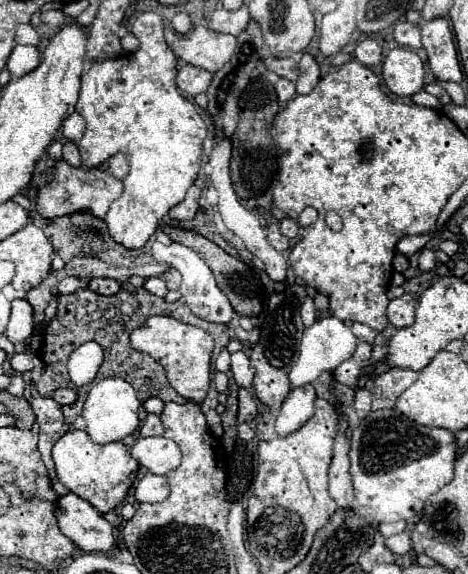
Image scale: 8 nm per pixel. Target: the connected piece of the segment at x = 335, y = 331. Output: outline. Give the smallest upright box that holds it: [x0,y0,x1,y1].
[288,317,358,389]

